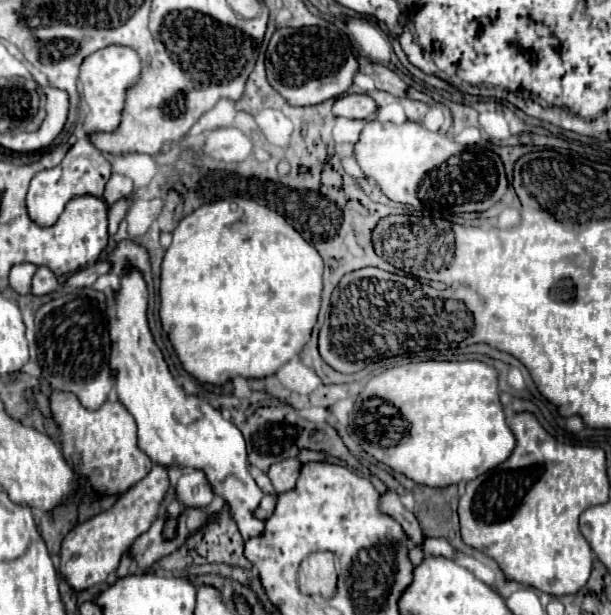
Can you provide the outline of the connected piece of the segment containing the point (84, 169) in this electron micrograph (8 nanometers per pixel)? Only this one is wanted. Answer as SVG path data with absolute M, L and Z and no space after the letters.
M80 136L78 142L66 152L64 160L50 168L38 172L32 182L30 190L26 196L26 206L28 206L28 216L42 228L50 228L56 224L60 214L64 212L66 204L74 200L76 196L96 196L100 198L104 192L104 186L110 178L110 164L104 160L104 156L90 144L86 136Z

